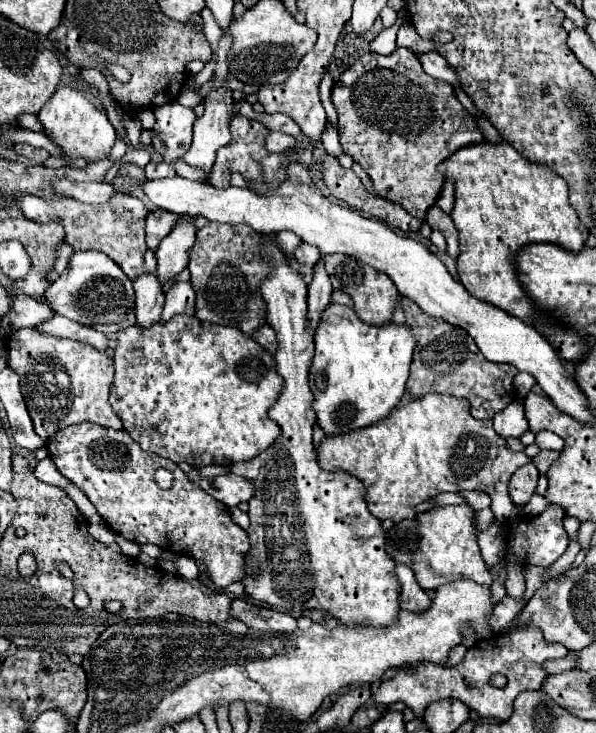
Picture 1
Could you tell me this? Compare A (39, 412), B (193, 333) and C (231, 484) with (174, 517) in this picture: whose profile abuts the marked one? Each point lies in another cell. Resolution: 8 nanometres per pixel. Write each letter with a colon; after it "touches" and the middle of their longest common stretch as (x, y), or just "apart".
A: touches (84, 421)
B: touches (147, 450)
C: touches (200, 487)

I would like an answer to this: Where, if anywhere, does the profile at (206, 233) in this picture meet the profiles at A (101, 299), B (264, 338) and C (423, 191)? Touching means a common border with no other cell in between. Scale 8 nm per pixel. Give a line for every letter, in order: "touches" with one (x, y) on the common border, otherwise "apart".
A: apart
B: touches (257, 328)
C: apart

